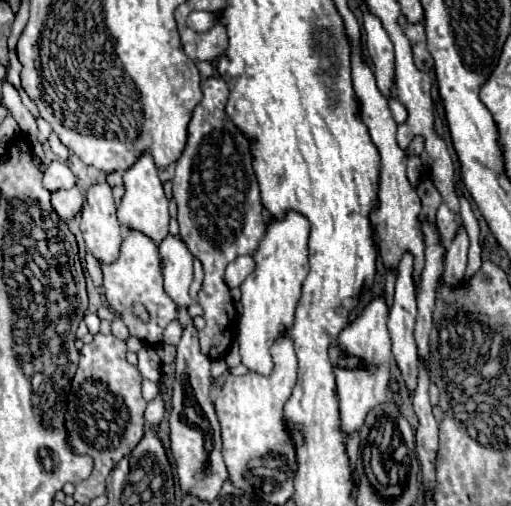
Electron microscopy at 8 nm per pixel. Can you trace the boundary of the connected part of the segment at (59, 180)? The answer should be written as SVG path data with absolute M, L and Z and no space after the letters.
M53 160L43 174L43 186L49 192L55 192L59 188L73 188L75 186L75 176L69 170L69 166L63 160Z

